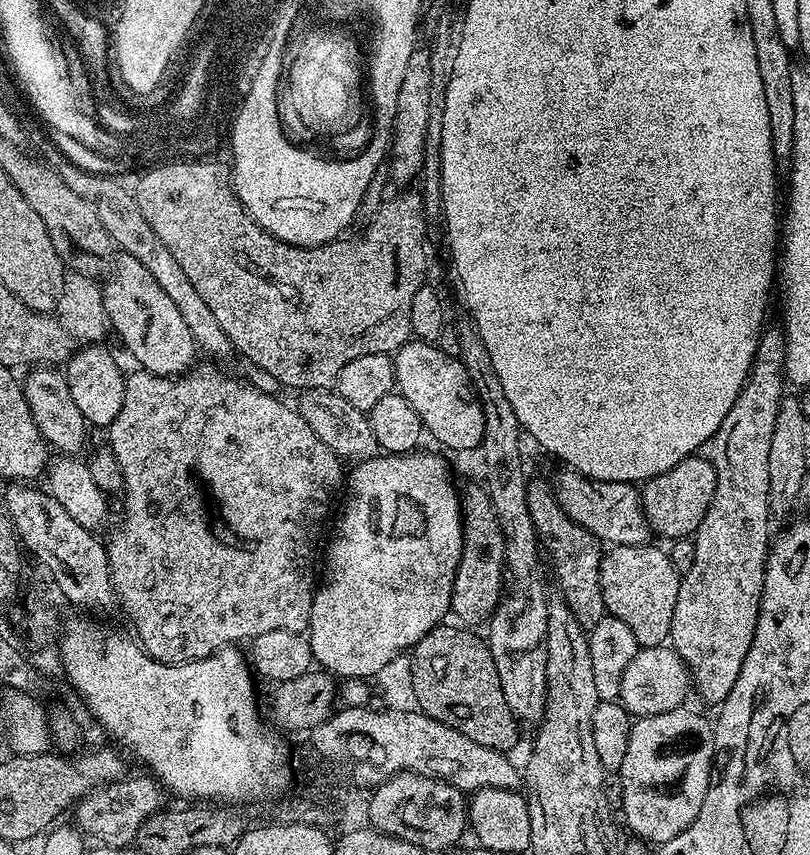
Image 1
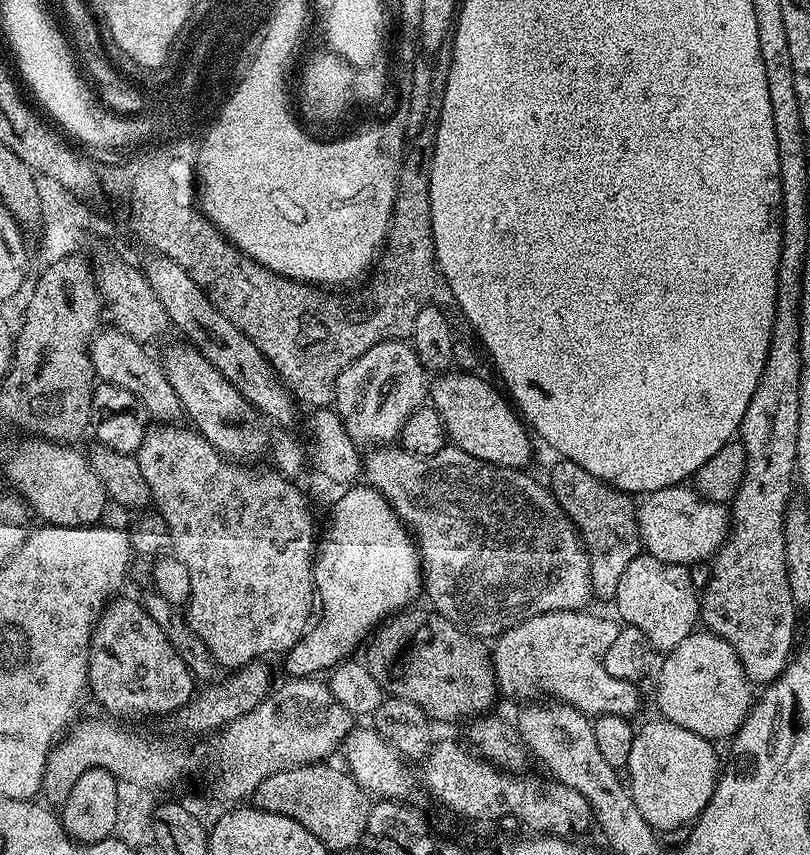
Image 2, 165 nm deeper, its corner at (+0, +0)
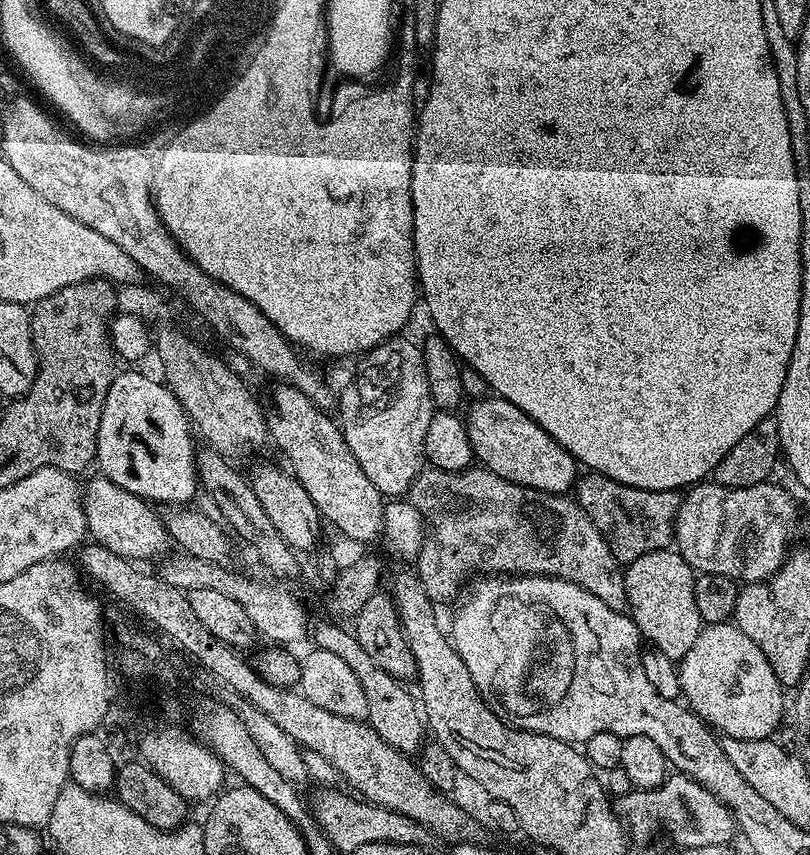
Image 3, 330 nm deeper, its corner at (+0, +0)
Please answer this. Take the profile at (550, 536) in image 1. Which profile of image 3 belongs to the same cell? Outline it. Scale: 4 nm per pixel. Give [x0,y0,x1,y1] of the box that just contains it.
[574,472,682,566]

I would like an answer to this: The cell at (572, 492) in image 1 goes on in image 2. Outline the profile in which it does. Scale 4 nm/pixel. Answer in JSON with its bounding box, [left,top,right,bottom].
[636,486,730,566]

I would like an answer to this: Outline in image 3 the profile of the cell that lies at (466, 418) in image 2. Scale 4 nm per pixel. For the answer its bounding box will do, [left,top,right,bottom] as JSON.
[466,394,578,494]

